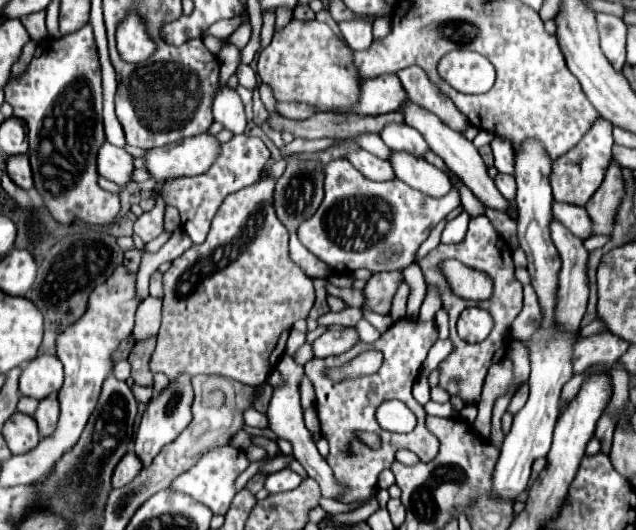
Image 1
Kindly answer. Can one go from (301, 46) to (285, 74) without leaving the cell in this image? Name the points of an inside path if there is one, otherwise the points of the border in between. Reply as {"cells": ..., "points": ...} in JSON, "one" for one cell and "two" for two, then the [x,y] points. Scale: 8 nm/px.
{"cells":"one","points":[[290,58]]}

